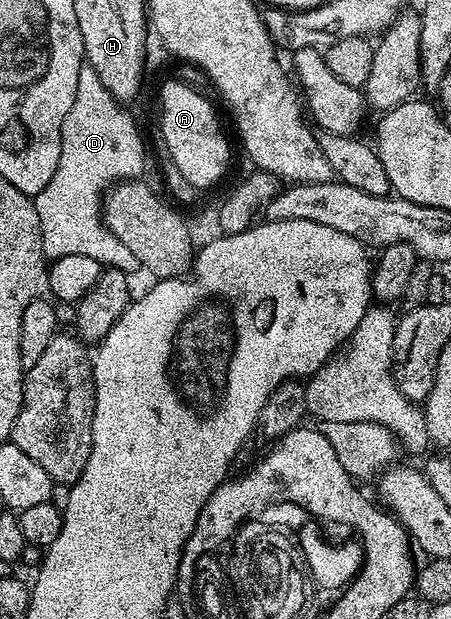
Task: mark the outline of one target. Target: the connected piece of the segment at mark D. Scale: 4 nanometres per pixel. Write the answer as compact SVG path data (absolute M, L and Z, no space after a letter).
M85 67L78 71L78 95L74 95L74 103L62 123L54 179L34 198L45 258L90 255L101 267L125 271L137 268L134 255L108 230L102 216L106 190L117 182L139 178L146 156L140 129L124 109L127 108L102 87L93 69Z

